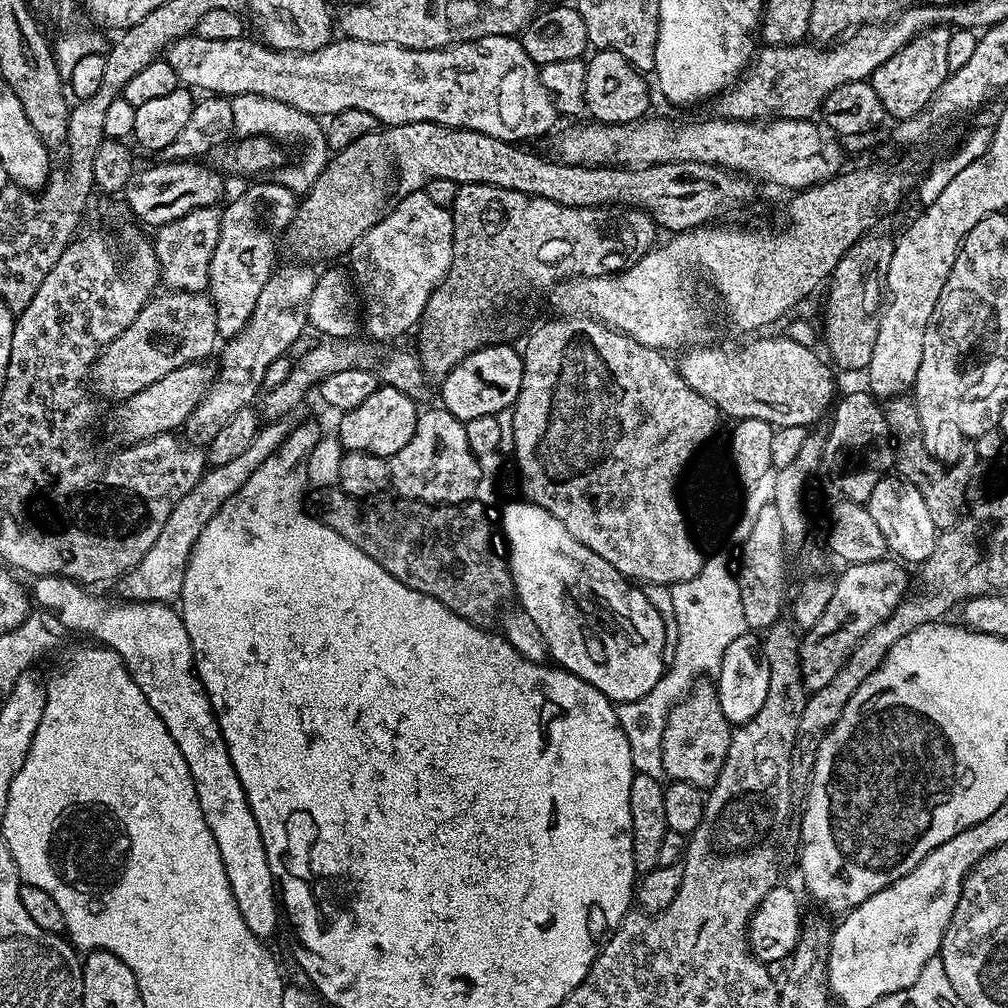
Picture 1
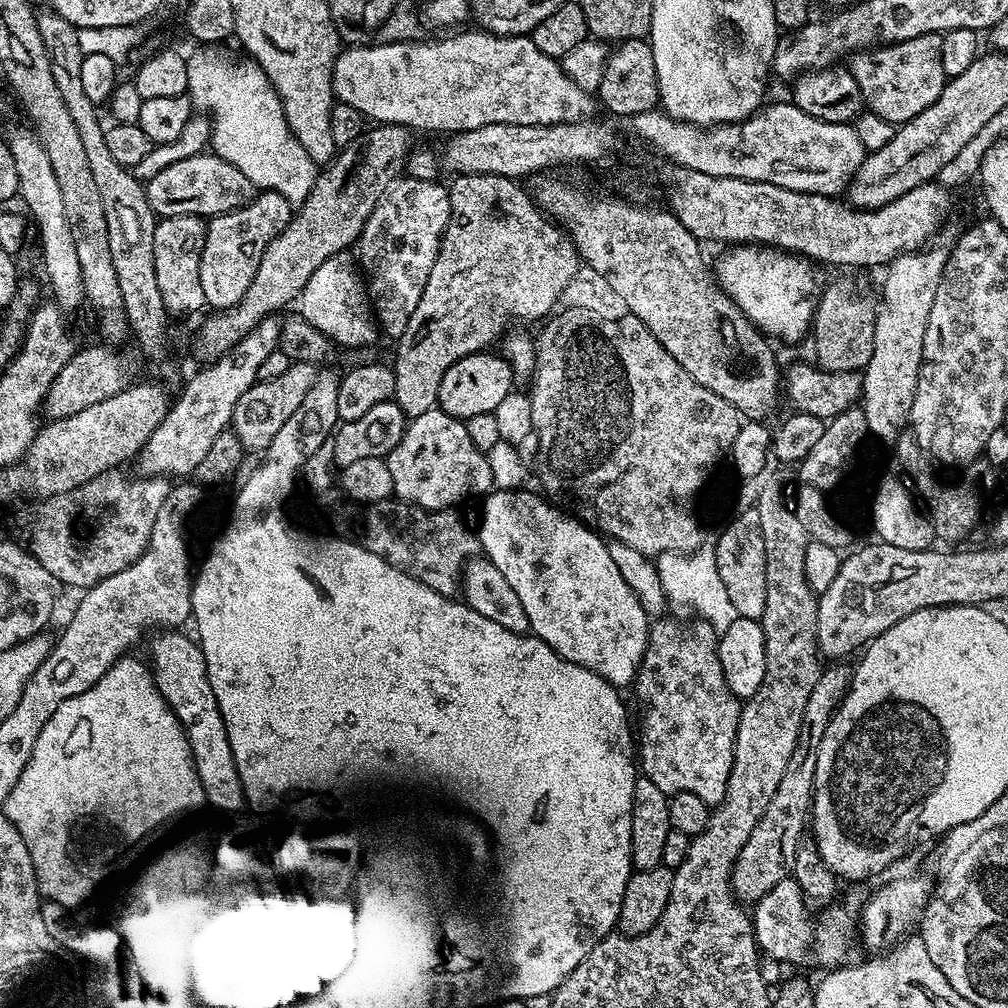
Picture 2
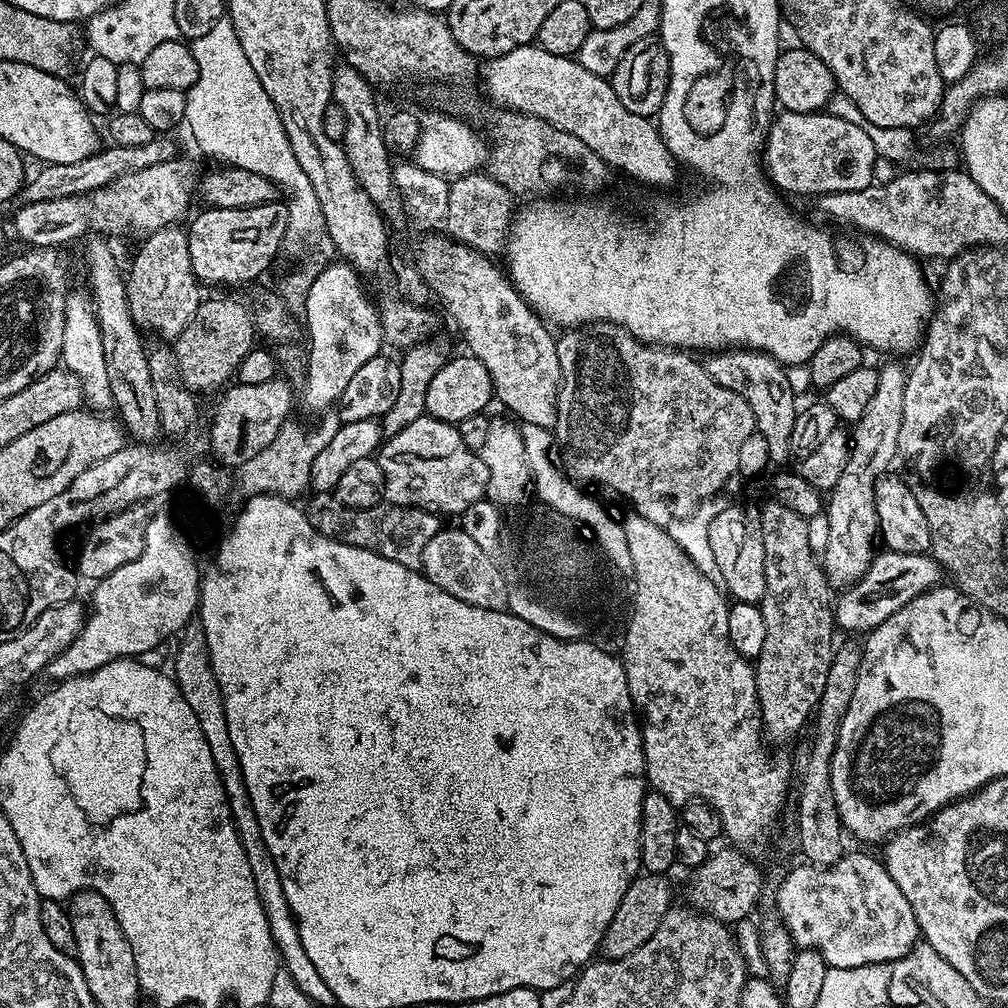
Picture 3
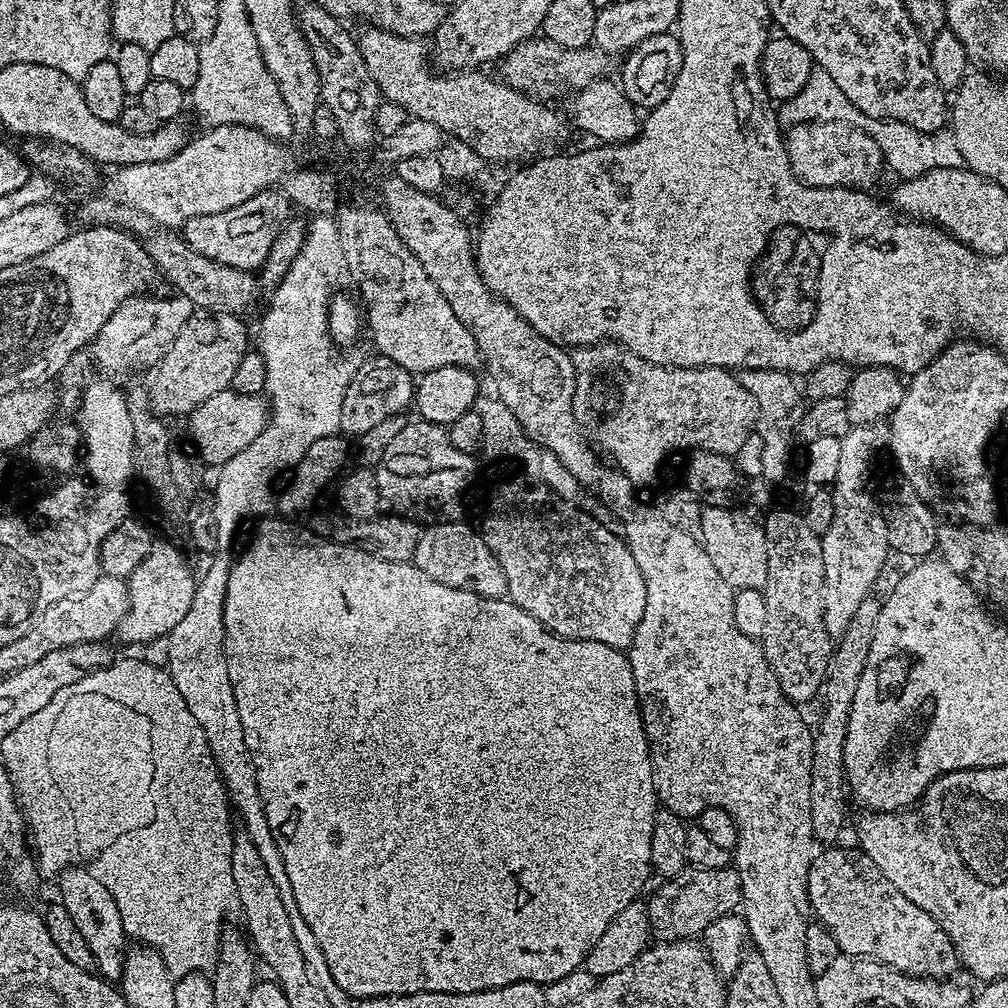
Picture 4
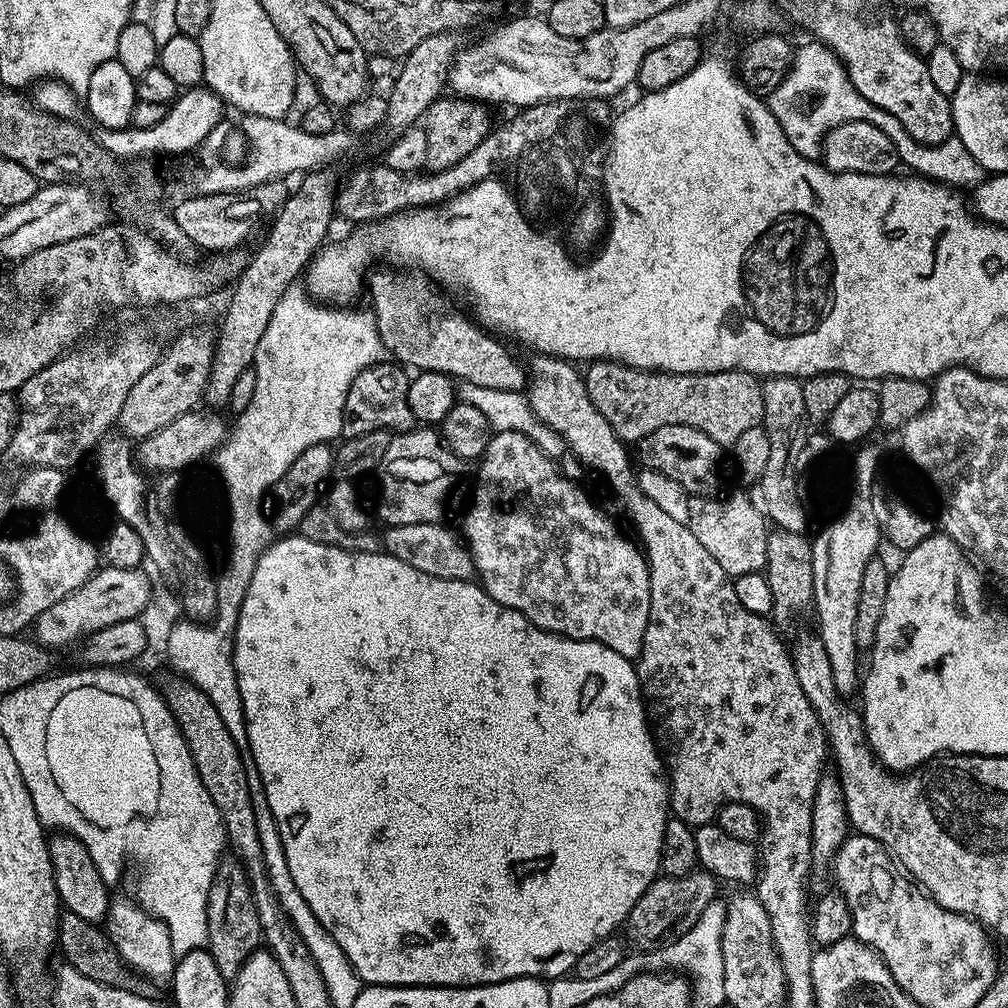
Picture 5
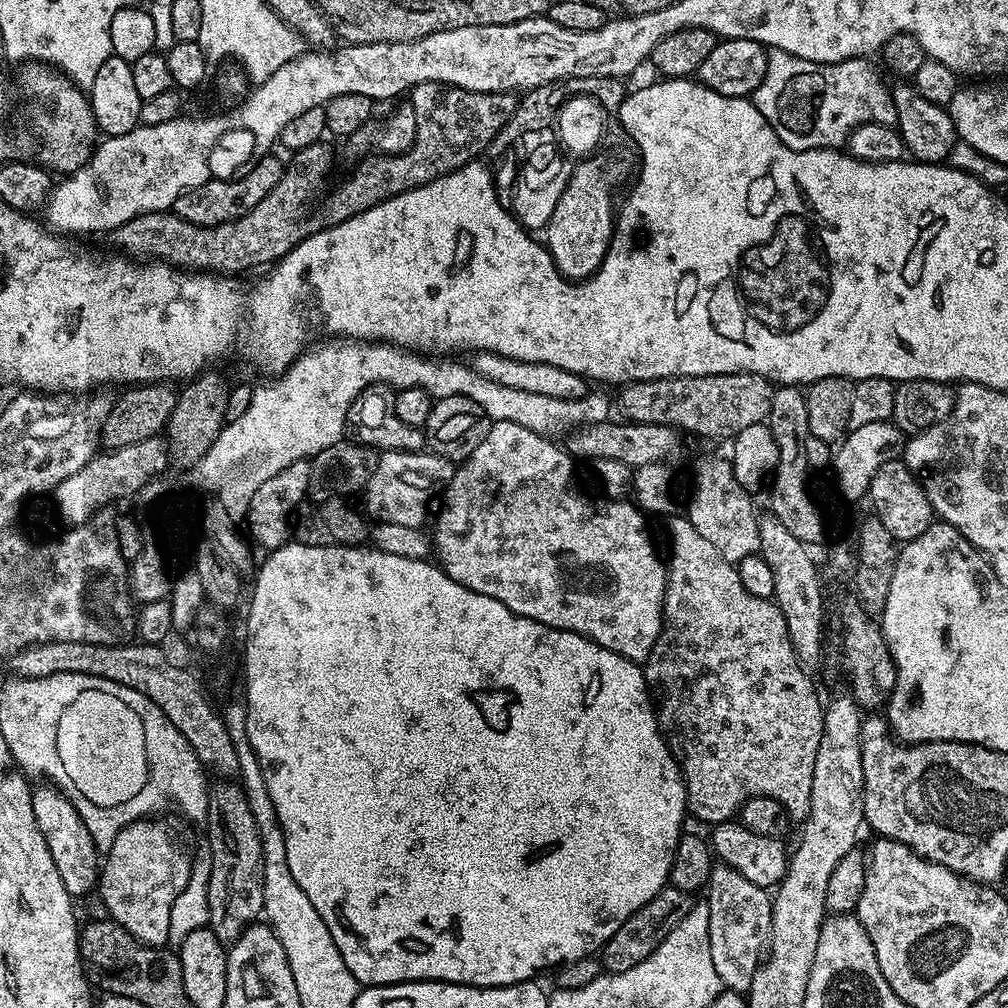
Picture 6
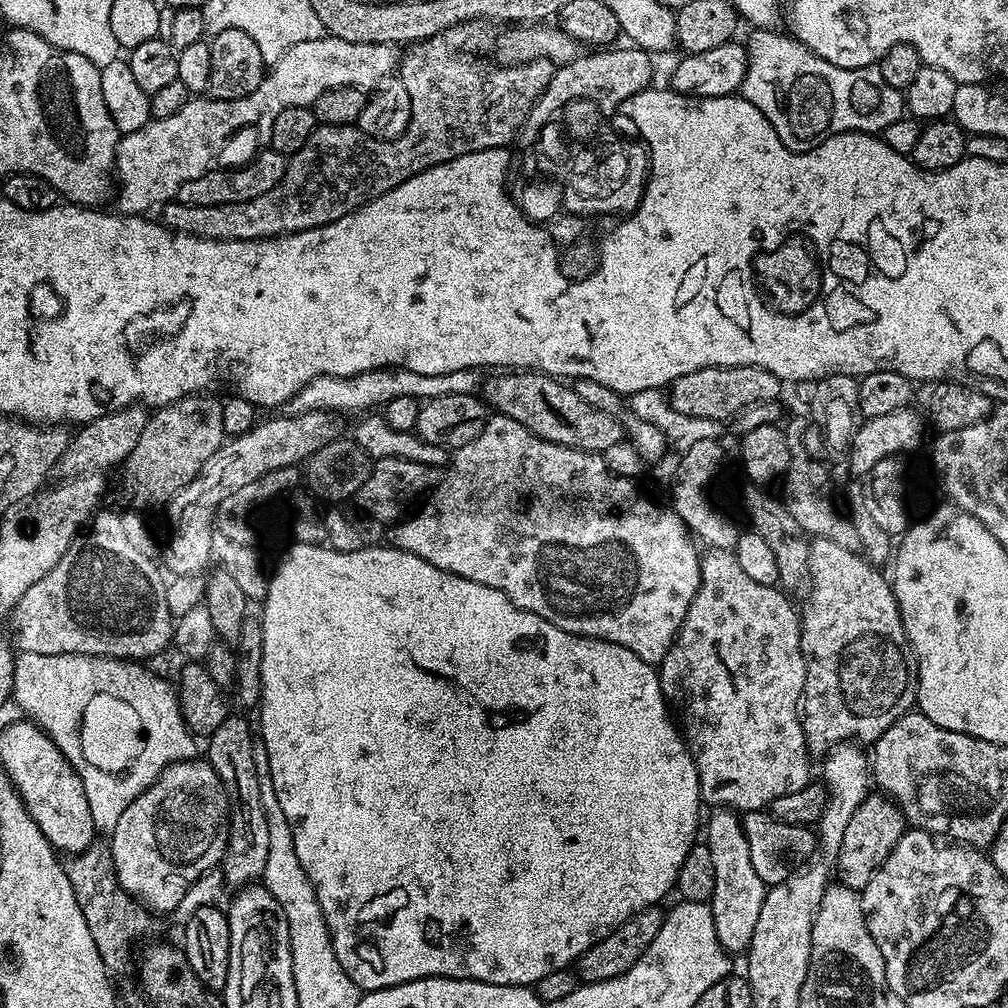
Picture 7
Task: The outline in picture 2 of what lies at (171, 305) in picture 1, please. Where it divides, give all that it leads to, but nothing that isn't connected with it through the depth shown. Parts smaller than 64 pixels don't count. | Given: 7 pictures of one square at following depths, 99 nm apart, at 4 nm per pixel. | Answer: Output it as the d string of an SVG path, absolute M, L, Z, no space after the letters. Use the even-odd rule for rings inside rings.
M108 346L103 347L81 347L72 355L71 362L62 366L62 370L58 370L58 378L54 378L44 399L42 409L43 415L48 420L57 420L58 418L66 418L70 414L78 414L78 410L86 410L86 406L94 406L94 402L114 398L114 394L129 387L127 362L116 353L119 351Z

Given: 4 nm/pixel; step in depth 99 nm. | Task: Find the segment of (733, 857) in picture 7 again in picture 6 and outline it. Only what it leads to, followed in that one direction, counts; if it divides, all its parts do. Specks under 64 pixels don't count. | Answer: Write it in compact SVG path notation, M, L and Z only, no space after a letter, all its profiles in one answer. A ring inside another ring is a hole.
M717 863L706 889L710 910L710 958L723 987L730 992L747 994L754 974L768 951L772 938L772 896L769 889L754 886L728 864Z

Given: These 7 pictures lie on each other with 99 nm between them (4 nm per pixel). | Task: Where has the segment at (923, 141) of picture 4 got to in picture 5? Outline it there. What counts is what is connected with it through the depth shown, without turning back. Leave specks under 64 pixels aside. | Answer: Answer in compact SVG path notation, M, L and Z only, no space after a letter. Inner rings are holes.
M811 43L795 49L788 73L766 98L768 109L774 114L778 126L782 126L782 134L786 134L790 146L794 146L798 154L815 157L823 145L824 136L834 126L842 126L846 122L870 122L878 126L878 130L882 130L882 134L886 134L890 142L894 142L897 161L903 167L905 164L909 173L925 180L934 180L938 184L947 184L957 190L972 190L984 181L984 168L974 158L974 154L970 154L970 150L962 146L955 134L935 147L920 144L910 138L910 134L906 134L906 126L902 126L902 122L898 122L894 114L886 114L886 110L866 102L866 98L862 98L862 94L854 90L843 62L826 45Z

